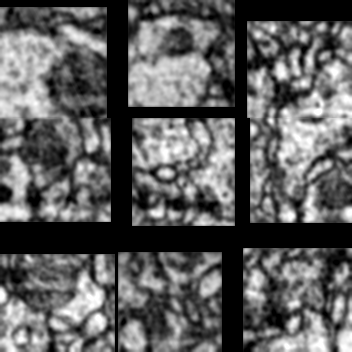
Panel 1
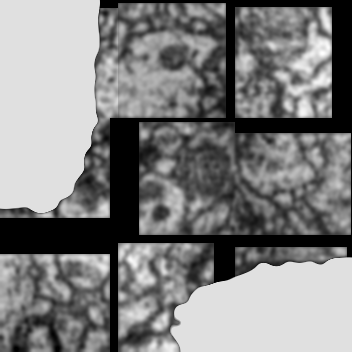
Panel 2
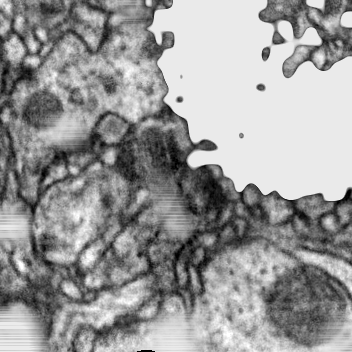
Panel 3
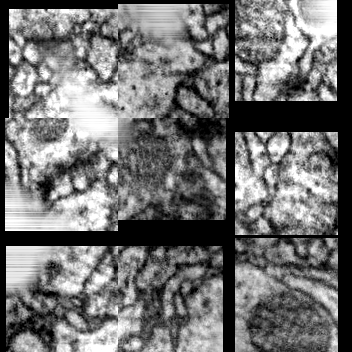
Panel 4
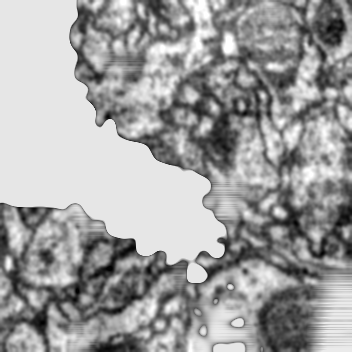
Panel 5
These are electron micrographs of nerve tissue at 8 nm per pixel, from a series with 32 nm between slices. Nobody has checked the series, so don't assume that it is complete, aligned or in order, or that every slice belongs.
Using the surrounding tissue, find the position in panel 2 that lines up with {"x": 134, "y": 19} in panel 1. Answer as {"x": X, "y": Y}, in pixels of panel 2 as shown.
{"x": 125, "y": 34}

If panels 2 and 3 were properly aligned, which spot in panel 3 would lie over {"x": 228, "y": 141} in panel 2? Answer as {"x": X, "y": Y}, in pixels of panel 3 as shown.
{"x": 174, "y": 130}

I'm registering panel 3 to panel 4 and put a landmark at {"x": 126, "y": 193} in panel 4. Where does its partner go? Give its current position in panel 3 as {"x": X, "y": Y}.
{"x": 136, "y": 188}

